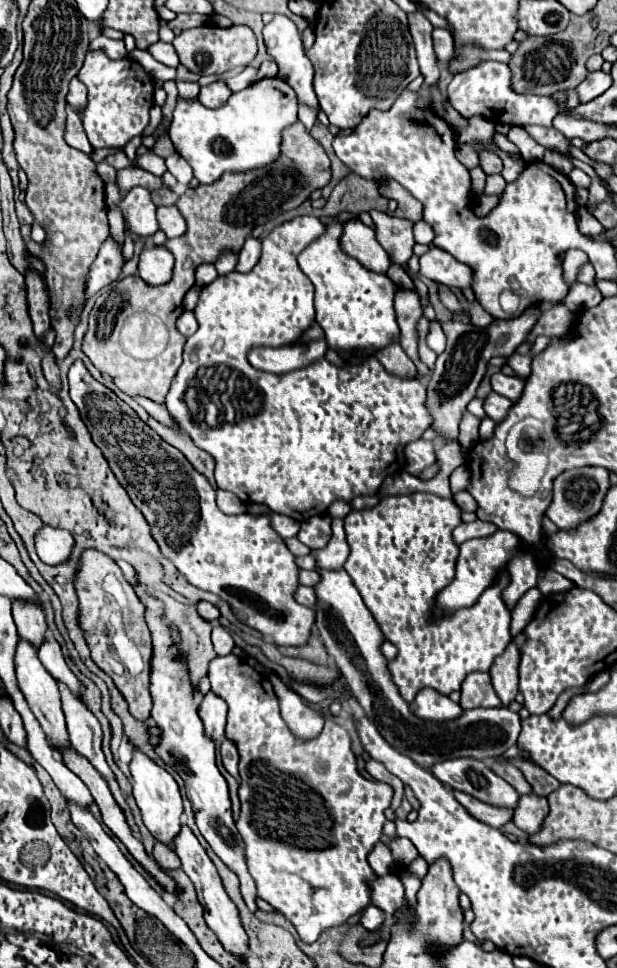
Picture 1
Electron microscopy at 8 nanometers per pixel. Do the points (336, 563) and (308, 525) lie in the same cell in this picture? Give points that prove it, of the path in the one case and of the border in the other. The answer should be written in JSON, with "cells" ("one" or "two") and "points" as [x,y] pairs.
{"cells":"two","points":[[312,552],[324,549],[328,545],[328,542],[330,541],[330,538],[333,534],[331,529],[331,519]]}

